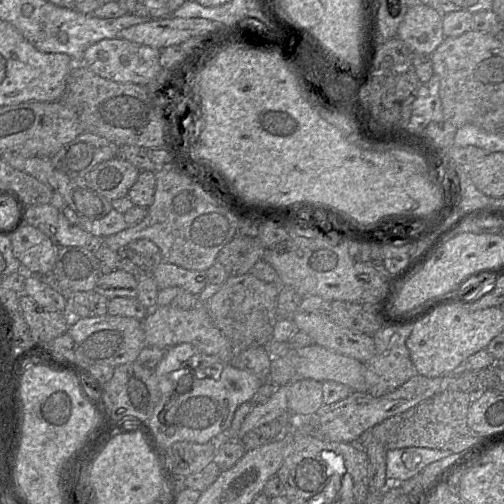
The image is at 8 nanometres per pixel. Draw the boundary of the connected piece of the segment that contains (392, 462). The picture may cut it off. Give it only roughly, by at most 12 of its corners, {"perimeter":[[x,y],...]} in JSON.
{"perimeter":[[407,447],[386,451],[390,483],[406,481],[450,450]]}

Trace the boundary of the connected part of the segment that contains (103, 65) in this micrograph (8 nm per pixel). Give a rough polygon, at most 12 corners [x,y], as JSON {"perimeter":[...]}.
{"perimeter":[[102,39],[80,63],[109,80],[147,85],[160,50]]}

